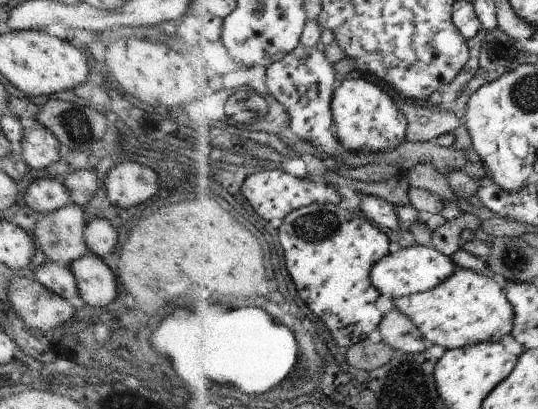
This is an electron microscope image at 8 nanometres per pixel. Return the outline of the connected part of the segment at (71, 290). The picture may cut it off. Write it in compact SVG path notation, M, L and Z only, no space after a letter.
M49 261L38 266L36 281L65 300L78 294L76 278L64 265Z

